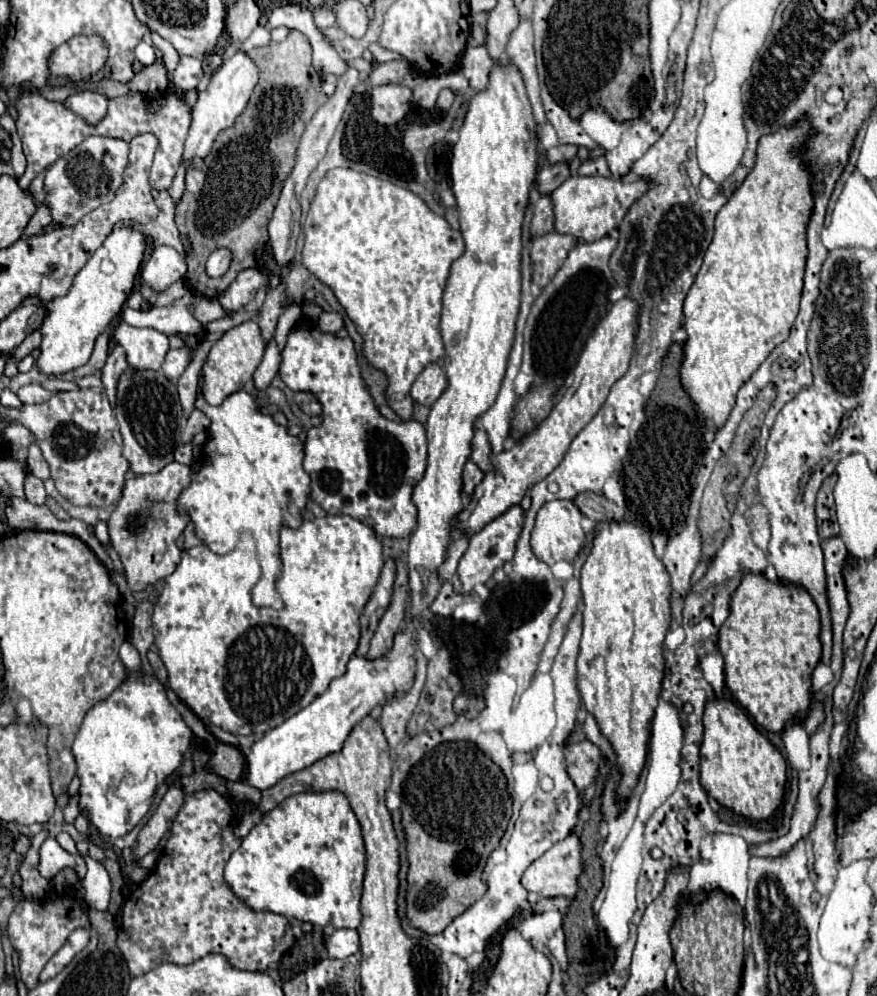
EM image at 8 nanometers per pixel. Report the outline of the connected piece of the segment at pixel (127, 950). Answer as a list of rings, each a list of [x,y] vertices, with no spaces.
[[[213,787],[191,793],[185,799],[171,825],[169,843],[165,845],[155,869],[151,871],[149,879],[139,883],[139,887],[127,895],[121,909],[117,947],[123,953],[133,979],[153,971],[165,961],[175,965],[189,965],[211,953],[223,955],[233,969],[265,971],[271,963],[277,963],[287,949],[291,949],[295,937],[291,933],[289,919],[271,911],[251,909],[231,891],[229,883],[223,877],[225,863],[229,861],[233,849],[241,845],[241,839],[235,835],[237,823],[239,817],[235,815],[231,801]]]

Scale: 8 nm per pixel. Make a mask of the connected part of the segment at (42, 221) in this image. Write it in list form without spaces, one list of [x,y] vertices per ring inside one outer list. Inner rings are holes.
[[[41,205],[41,207],[37,209],[37,213],[31,217],[29,225],[25,227],[25,235],[27,235],[27,237],[29,237],[29,235],[37,235],[37,233],[43,231],[51,221],[53,221],[53,217],[51,217],[49,207],[47,207],[47,205]]]

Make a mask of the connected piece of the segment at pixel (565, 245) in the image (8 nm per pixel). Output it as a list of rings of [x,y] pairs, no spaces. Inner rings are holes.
[[[557,231],[533,239],[531,263],[533,263],[533,283],[537,287],[545,287],[551,281],[553,273],[557,273],[561,261],[565,261],[573,243],[575,243],[573,235]]]

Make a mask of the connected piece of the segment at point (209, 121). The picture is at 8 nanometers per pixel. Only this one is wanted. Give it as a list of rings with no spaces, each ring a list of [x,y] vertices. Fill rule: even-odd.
[[[247,59],[243,65],[235,67],[237,71],[229,71],[229,73],[215,73],[209,87],[207,87],[207,103],[199,103],[193,107],[193,121],[189,127],[189,135],[185,141],[185,159],[191,161],[193,157],[205,157],[213,145],[213,139],[217,137],[217,133],[229,125],[233,125],[235,117],[245,109],[257,79],[259,79],[259,71],[255,67],[255,63],[251,59]],[[219,85],[219,87],[217,87]],[[211,101],[211,103],[209,103]]]

